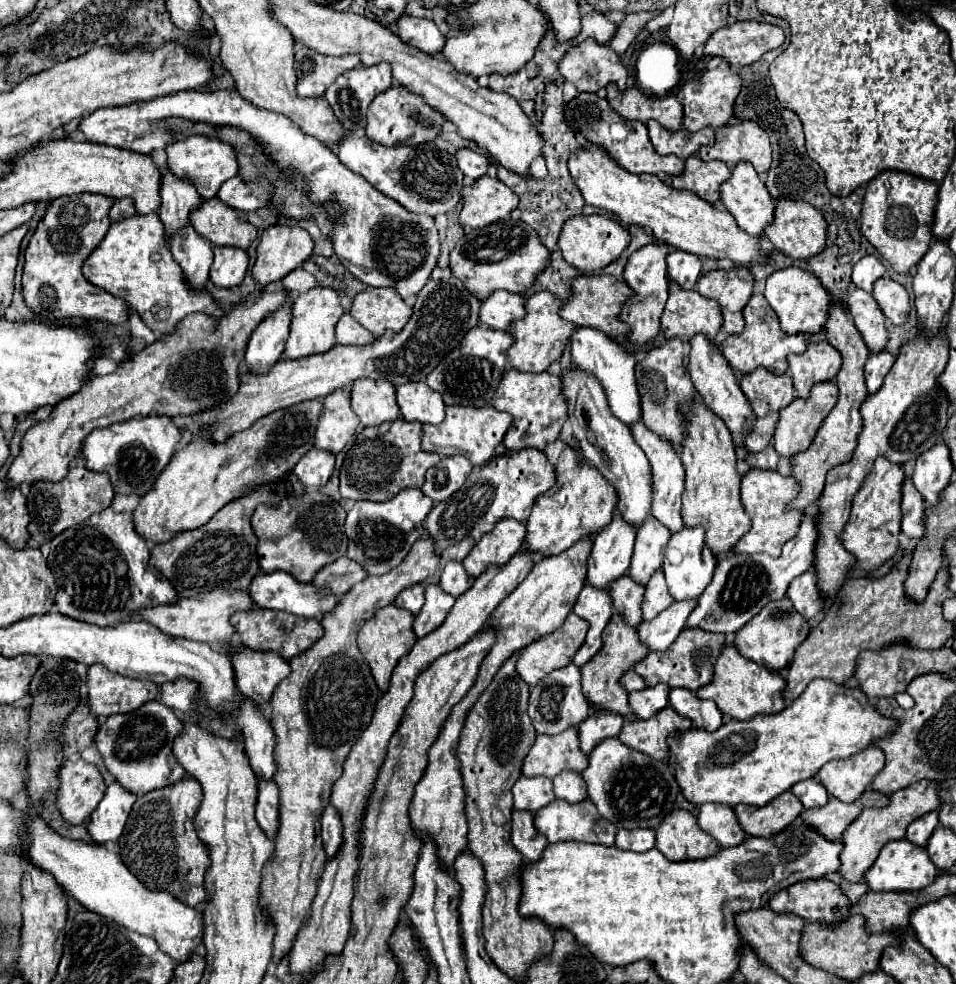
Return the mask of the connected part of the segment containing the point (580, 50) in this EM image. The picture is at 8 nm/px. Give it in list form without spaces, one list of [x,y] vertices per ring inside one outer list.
[[[586,39],[578,47],[572,47],[558,67],[562,77],[580,91],[598,93],[608,83],[616,83],[620,91],[626,89],[628,71],[620,57],[608,45],[600,45],[594,39]]]

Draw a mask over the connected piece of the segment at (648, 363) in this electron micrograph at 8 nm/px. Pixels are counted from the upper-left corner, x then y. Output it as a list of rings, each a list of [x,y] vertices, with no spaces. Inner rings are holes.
[[[662,341],[658,347],[652,347],[644,359],[636,363],[636,385],[640,393],[642,421],[648,429],[652,429],[654,433],[668,439],[674,445],[680,445],[682,437],[686,437],[678,405],[682,401],[688,401],[696,393],[688,373],[688,353],[690,343],[686,341]]]

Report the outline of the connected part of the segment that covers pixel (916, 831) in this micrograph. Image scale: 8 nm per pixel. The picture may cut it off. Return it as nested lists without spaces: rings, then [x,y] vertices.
[[[934,809],[934,811],[930,811],[930,813],[918,817],[916,821],[912,821],[912,823],[908,825],[906,839],[912,841],[914,845],[924,847],[936,827],[938,827],[938,809]]]

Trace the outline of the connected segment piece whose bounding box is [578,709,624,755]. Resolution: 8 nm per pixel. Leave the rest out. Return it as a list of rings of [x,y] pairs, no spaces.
[[[596,709],[592,711],[580,725],[580,749],[590,755],[590,751],[606,737],[610,735],[618,735],[622,729],[624,717],[612,711],[604,711],[604,709]]]

